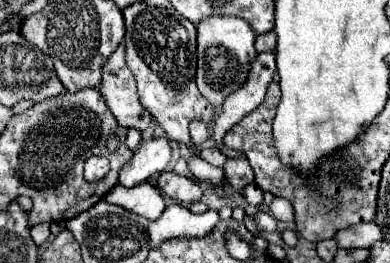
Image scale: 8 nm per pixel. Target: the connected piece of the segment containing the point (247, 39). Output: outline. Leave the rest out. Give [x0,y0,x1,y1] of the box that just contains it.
[196,16,258,106]

